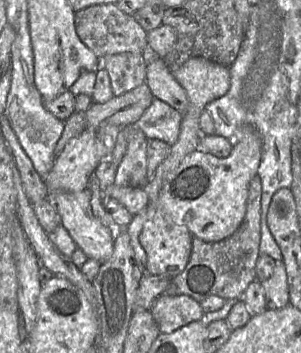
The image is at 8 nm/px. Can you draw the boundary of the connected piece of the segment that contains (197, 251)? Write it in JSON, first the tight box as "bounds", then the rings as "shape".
{"bounds":[165,175,261,303],"shape":[[[255,175],[249,186],[246,214],[238,230],[219,242],[205,242],[197,237],[192,239],[191,256],[185,269],[171,279],[165,293],[188,295],[199,303],[209,296],[224,299],[240,299],[247,287],[256,280],[261,241],[261,178]]]}

